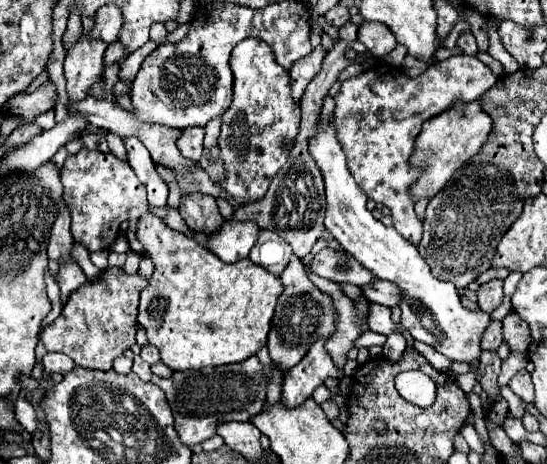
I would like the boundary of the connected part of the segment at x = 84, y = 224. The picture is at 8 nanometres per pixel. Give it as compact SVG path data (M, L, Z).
M81 149L77 155L69 155L65 165L61 167L61 183L65 187L63 199L67 201L73 219L71 233L77 243L85 245L89 251L107 249L119 235L121 223L127 221L129 223L127 239L129 239L130 249L140 255L145 253L151 255L155 263L155 271L149 279L149 285L141 291L137 321L147 331L149 343L159 349L161 361L171 371L237 363L255 355L267 343L267 333L271 329L271 317L277 305L277 297L283 291L279 277L255 265L251 259L223 263L215 253L197 245L195 239L169 229L159 217L155 217L149 211L145 187L139 183L129 163L115 157L113 153Z

